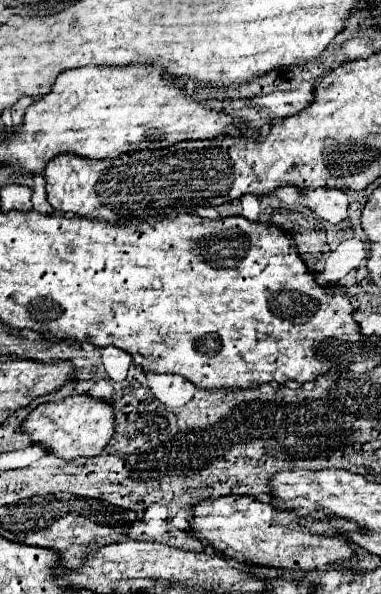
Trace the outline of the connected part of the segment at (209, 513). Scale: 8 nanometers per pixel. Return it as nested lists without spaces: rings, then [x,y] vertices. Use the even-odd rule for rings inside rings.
[[[221,496],[201,500],[191,508],[193,522],[191,536],[207,542],[217,552],[253,566],[269,566],[281,570],[317,570],[331,566],[337,560],[349,560],[355,550],[345,542],[345,536],[313,536],[309,528],[301,526],[295,512],[275,512],[271,504],[261,504],[251,496]]]

